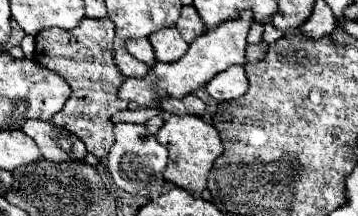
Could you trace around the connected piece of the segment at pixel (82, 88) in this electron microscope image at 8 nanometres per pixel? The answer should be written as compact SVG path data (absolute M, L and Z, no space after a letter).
M85 17L81 25L77 25L73 31L43 29L37 35L37 49L35 49L37 59L45 67L65 77L65 81L73 89L71 99L59 111L59 115L53 117L53 123L75 133L85 143L87 151L99 159L105 157L113 145L111 117L117 111L127 109L127 101L121 101L117 97L117 89L121 87L125 77L121 77L113 59L113 37L115 25L113 21L109 21L109 17L103 19Z

